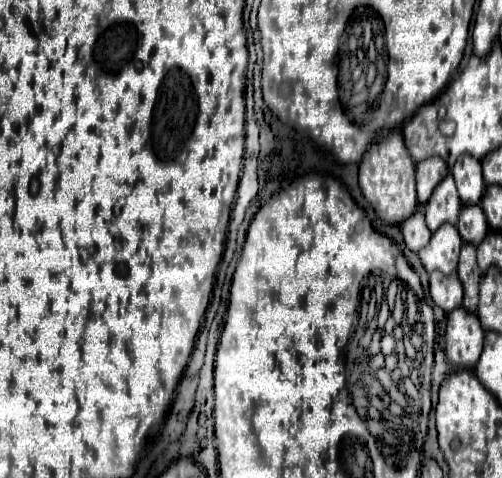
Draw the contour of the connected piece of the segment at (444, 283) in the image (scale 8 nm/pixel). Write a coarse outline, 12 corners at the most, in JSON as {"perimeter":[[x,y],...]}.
{"perimeter":[[457,272],[429,274],[433,302],[445,312],[463,302]]}

